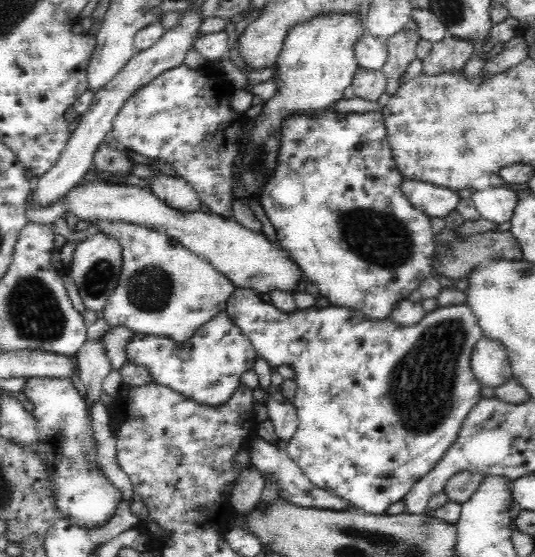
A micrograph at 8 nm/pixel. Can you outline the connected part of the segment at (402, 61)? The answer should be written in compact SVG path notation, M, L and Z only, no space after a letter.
M413 18L404 29L386 39L388 59L381 70L386 76L386 94L390 97L397 93L400 75L406 71L408 64L416 59L416 48L420 40L421 33Z

